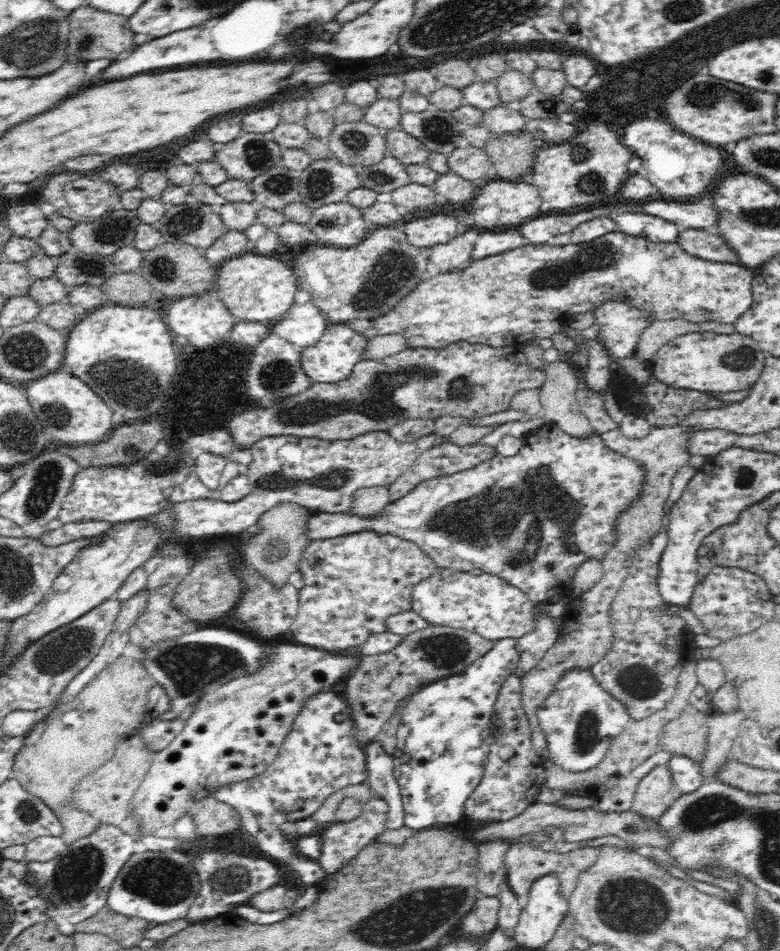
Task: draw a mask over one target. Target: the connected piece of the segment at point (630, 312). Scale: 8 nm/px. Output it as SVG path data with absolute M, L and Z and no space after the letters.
M605 302L592 313L613 360L632 356L640 334L655 320L650 313L624 302Z

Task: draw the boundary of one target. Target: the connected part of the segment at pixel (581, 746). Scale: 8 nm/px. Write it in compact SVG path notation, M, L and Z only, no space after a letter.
M582 667L569 670L557 680L553 693L544 700L536 715L548 743L549 760L573 773L594 768L608 753L611 742L632 721L626 707L600 686L591 673L591 668Z

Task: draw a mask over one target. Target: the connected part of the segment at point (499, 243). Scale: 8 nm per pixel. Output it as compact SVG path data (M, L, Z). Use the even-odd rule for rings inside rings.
M516 228L502 230L485 230L480 232L470 252L470 261L480 260L487 256L502 254L516 247L526 246L529 240Z

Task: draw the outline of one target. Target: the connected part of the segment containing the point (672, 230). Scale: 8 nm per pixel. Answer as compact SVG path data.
M617 212L611 215L617 230L652 242L676 243L680 227L657 216L635 212Z

